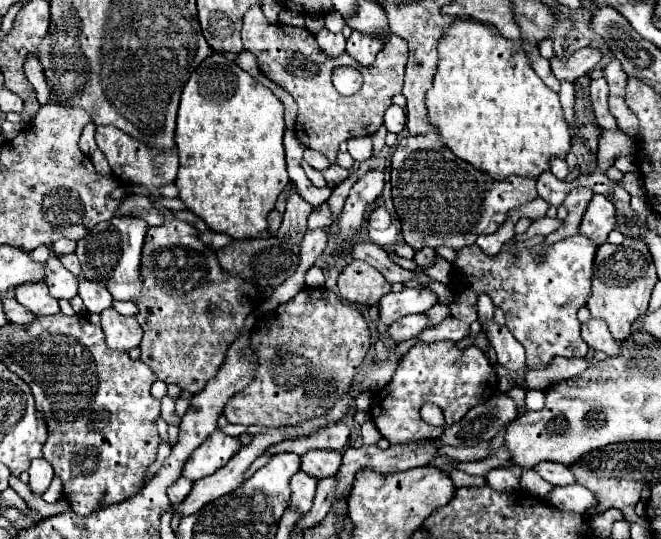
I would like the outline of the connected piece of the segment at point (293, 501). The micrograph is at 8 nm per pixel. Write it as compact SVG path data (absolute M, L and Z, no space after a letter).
M300 470L292 476L290 488L292 488L292 496L288 500L288 506L306 514L308 508L312 508L312 500L316 494L316 480Z

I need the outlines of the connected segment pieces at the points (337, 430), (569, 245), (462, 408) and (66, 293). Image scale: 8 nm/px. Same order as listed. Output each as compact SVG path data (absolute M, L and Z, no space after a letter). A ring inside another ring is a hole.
M332 424L312 436L302 436L298 440L286 440L282 444L276 444L274 448L268 448L264 454L278 454L278 452L294 452L298 456L304 456L308 450L342 450L348 444L350 430L344 424Z
M582 234L564 238L546 248L540 244L532 250L524 248L520 242L506 244L494 258L472 244L458 250L452 284L454 290L472 288L476 294L488 294L494 306L504 310L508 330L526 348L526 366L540 368L548 366L554 356L584 358L588 354L588 344L580 338L576 312L590 298L594 254L596 244ZM540 254L542 260L536 258Z
M418 340L402 356L400 366L390 384L380 394L376 392L372 396L370 416L380 434L390 442L390 446L412 444L416 440L440 438L444 434L444 428L430 426L420 418L420 406L424 402L440 406L444 412L446 426L452 426L460 422L470 408L494 396L496 390L498 390L496 370L492 368L486 354L478 346L472 344L466 350L460 350L452 340L442 340L434 344Z
M50 256L48 260L46 260L46 264L44 264L44 268L46 268L46 286L50 288L50 294L54 296L54 298L66 298L66 300L70 300L70 298L74 298L74 296L78 296L78 276L72 276L62 264L60 264L60 260L58 258L54 258L54 256Z

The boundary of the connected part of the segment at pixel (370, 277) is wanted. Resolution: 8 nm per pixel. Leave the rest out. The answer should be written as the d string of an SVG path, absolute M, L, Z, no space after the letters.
M352 260L338 276L340 296L356 304L372 306L384 294L391 292L391 288L386 278L364 260Z

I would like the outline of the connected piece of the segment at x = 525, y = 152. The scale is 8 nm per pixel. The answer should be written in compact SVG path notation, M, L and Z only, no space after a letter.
M456 18L446 26L440 38L438 56L438 72L434 76L434 86L426 92L426 108L428 118L440 130L442 142L458 158L470 162L474 168L490 172L496 180L504 180L510 174L538 178L548 170L548 160L552 156L566 156L570 152L570 130L558 94L532 70L522 44L498 36L492 24Z

